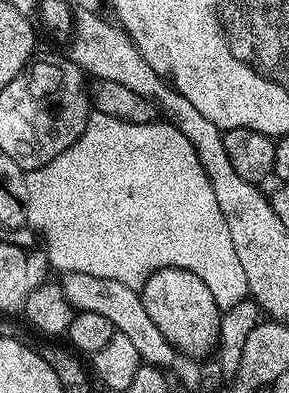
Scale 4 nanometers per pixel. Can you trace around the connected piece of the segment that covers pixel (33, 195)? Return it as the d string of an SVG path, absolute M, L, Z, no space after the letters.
M92 113L85 124L85 132L81 132L79 139L68 150L61 152L61 156L57 156L49 164L36 170L26 171L26 175L25 188L29 192L27 226L30 229L39 230L40 236L47 241L45 253L52 271L59 270L58 272L66 274L85 272L89 276L97 276L105 280L121 280L121 284L142 291L145 280L149 280L153 272L166 266L176 266L193 272L193 276L197 276L205 283L205 288L209 288L213 300L217 300L220 311L227 312L233 309L242 298L248 297L245 268L241 268L241 259L237 257L237 252L233 249L233 240L229 236L229 224L225 216L221 216L221 204L217 204L213 184L209 184L209 176L205 176L205 168L201 168L201 160L197 152L193 152L193 144L189 144L187 137L170 122L166 120L124 122L121 118L109 118L105 114Z

